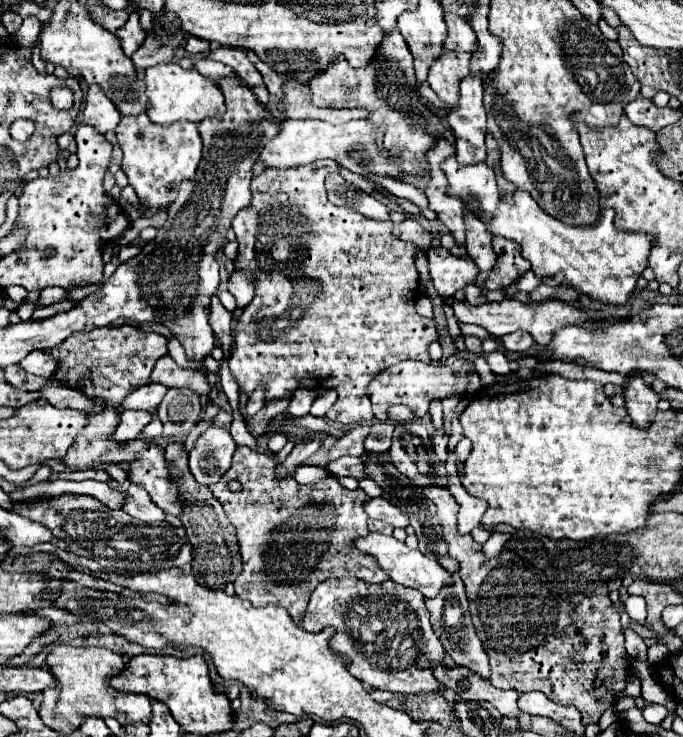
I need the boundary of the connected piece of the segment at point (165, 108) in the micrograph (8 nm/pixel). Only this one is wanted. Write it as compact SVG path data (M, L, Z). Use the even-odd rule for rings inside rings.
M174 62L158 64L146 70L146 96L150 98L150 110L146 112L148 118L160 126L170 126L178 120L202 122L204 118L218 118L226 112L224 96L218 84L210 78L202 76L194 66L182 68Z

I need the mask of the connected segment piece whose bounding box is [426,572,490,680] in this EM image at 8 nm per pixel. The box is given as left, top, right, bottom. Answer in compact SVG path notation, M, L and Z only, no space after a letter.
M454 572L452 576L454 576L454 584L452 586L442 588L442 592L436 598L426 600L426 608L430 612L432 628L434 628L436 636L440 638L446 654L452 658L452 662L456 666L466 666L468 670L474 670L482 678L490 680L488 654L484 652L482 642L480 642L480 638L476 634L476 628L472 624L472 618L470 618L470 612L468 612L468 600L466 600L466 594L464 594L464 584L462 584L458 572Z

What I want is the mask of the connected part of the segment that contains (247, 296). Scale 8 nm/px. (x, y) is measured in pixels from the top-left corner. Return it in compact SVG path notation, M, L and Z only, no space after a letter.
M234 270L228 290L236 298L238 306L248 306L248 302L254 298L254 276L246 274L246 270Z

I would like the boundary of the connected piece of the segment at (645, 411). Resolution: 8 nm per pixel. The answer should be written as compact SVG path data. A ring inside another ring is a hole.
M630 374L630 380L626 380L624 388L624 400L626 410L634 422L634 426L650 426L650 416L658 410L658 394L644 384L640 374Z

